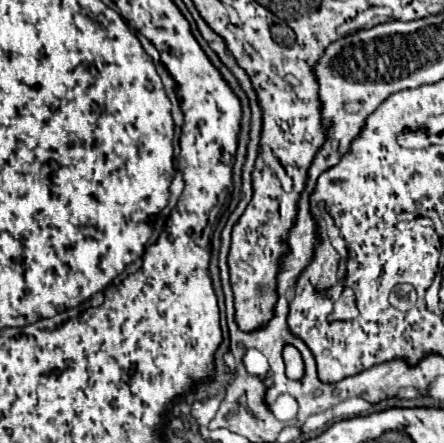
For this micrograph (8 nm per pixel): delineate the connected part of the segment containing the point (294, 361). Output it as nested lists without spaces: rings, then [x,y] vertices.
[[[286,344],[282,358],[284,358],[284,364],[286,364],[286,376],[290,376],[292,380],[300,380],[304,376],[304,360],[302,360],[300,352],[294,346]]]

